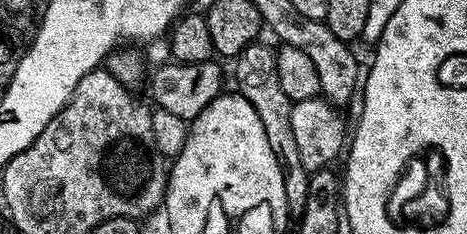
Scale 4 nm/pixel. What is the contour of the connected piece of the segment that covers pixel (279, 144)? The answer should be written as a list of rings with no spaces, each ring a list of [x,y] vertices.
[[[255,41],[247,45],[240,56],[237,57],[236,77],[240,85],[239,94],[258,111],[258,117],[265,128],[266,139],[270,142],[270,147],[274,150],[278,165],[282,168],[283,187],[286,190],[288,208],[291,212],[298,213],[304,208],[308,198],[309,170],[302,163],[298,152],[298,143],[295,142],[294,129],[291,126],[290,117],[292,115],[293,102],[282,89],[278,80],[277,50],[270,48],[262,41]]]

